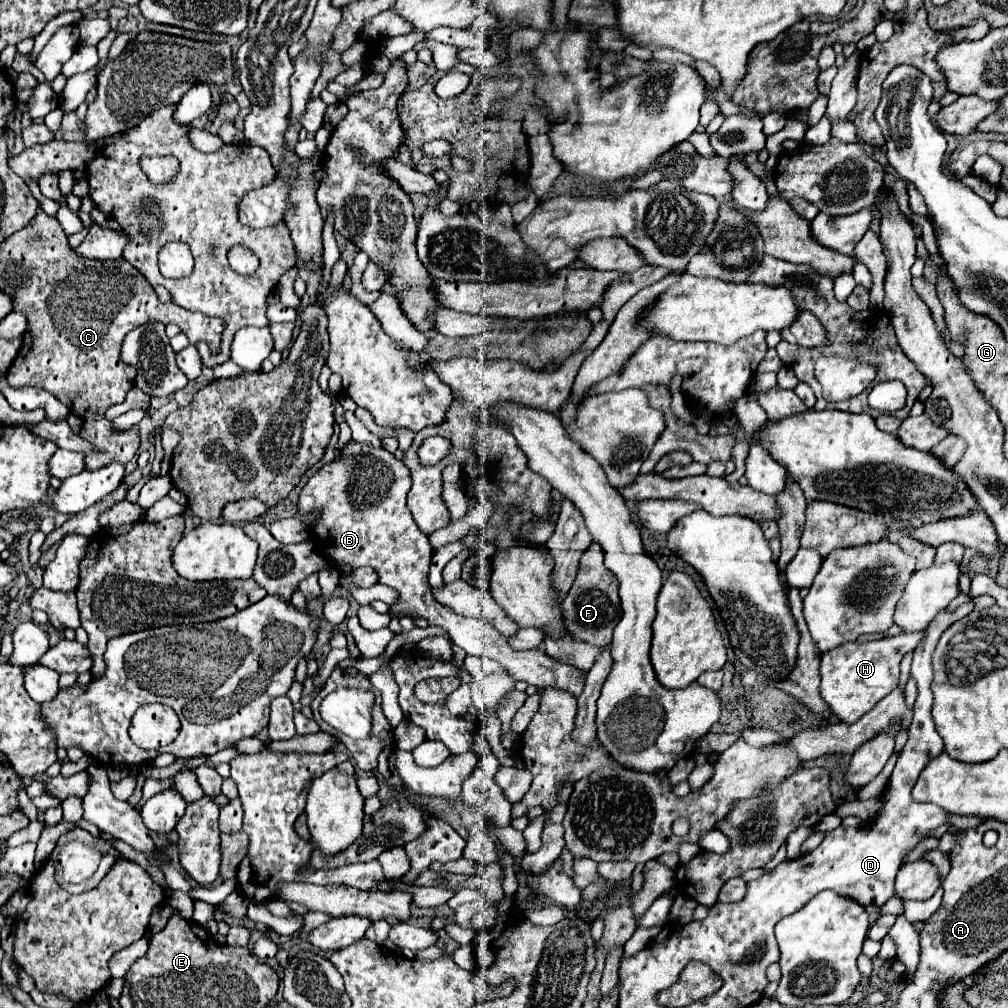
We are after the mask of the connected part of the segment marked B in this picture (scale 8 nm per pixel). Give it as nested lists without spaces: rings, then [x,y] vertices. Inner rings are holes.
[[[351,440],[347,444],[347,448],[343,448],[331,464],[323,466],[307,482],[307,486],[303,488],[303,492],[299,496],[299,516],[309,510],[321,510],[317,526],[311,528],[311,532],[317,540],[315,542],[317,550],[325,558],[335,560],[335,562],[345,562],[353,568],[371,566],[379,574],[381,584],[387,584],[399,592],[401,602],[391,606],[391,612],[417,614],[417,616],[425,618],[431,626],[439,626],[439,628],[447,630],[447,634],[455,646],[463,648],[471,656],[487,656],[487,658],[501,662],[507,668],[507,672],[513,676],[513,680],[525,680],[527,684],[537,686],[539,690],[543,690],[545,686],[557,686],[559,690],[569,690],[571,694],[579,696],[583,690],[583,674],[585,674],[583,670],[577,670],[575,666],[565,664],[565,662],[557,662],[557,660],[549,658],[543,650],[527,650],[527,652],[513,650],[507,644],[507,640],[491,624],[487,624],[479,618],[465,618],[465,616],[453,614],[449,608],[445,608],[433,600],[431,586],[427,582],[433,546],[429,544],[429,536],[417,528],[417,524],[407,508],[409,490],[411,490],[411,476],[409,476],[409,470],[403,462],[399,462],[391,452],[387,452],[383,448],[371,448],[371,446],[363,446],[355,440]]]

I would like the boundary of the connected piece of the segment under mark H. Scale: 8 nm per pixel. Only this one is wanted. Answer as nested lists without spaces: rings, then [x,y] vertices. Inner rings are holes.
[[[897,634],[893,638],[879,638],[865,644],[849,642],[821,656],[821,698],[827,702],[831,712],[845,724],[857,722],[867,714],[879,700],[897,688],[899,664],[903,656],[915,650],[921,642],[921,634]]]

